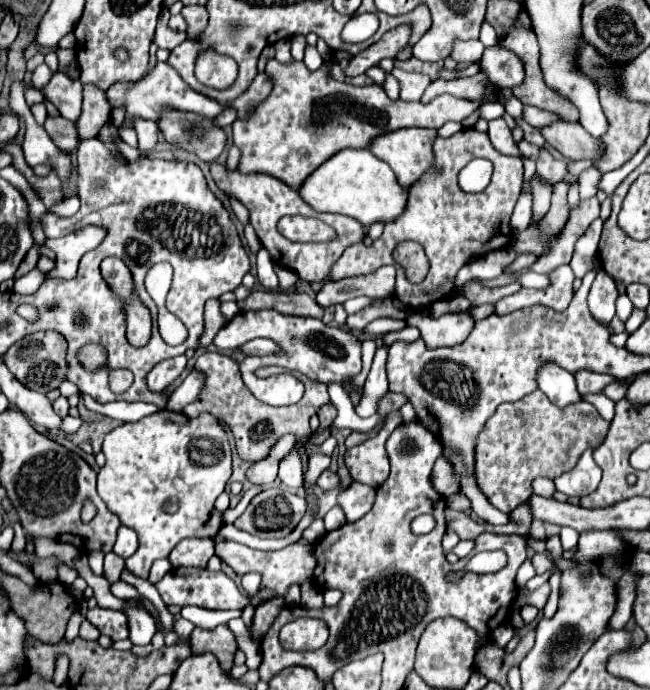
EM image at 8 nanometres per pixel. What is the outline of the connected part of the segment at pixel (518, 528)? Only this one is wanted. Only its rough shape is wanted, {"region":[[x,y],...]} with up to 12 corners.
{"region":[[526,504],[510,514],[508,532],[504,534],[528,534],[530,510]]}

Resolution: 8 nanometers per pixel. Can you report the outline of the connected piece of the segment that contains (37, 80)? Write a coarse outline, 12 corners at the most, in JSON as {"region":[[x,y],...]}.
{"region":[[46,64],[34,70],[34,86],[44,90],[52,78],[52,70]]}

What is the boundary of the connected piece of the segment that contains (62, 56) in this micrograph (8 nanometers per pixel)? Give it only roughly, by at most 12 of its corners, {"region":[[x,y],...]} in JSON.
{"region":[[58,48],[58,72],[68,72],[74,50]]}

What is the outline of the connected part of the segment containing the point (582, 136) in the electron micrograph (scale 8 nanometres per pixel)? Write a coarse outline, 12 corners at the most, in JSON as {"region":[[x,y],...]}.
{"region":[[554,122],[540,130],[570,160],[604,154],[580,122]]}

